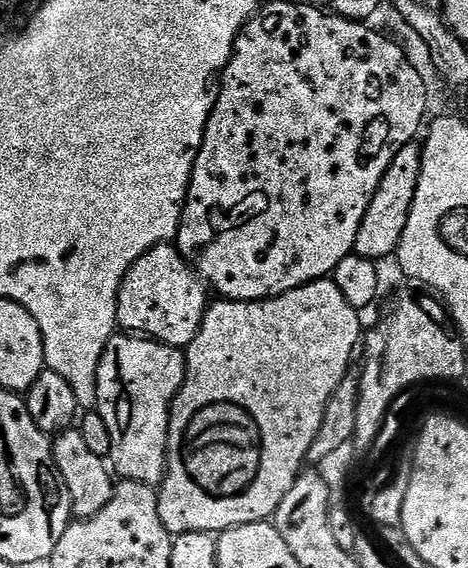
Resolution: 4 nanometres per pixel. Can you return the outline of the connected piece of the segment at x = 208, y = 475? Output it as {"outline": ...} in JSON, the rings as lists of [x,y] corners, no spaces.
{"outline":[[[333,278],[317,279],[306,283],[303,287],[292,289],[288,293],[278,295],[274,299],[260,299],[256,303],[239,303],[237,301],[211,302],[202,318],[200,329],[190,346],[185,348],[186,376],[178,396],[170,405],[170,432],[166,438],[166,473],[157,488],[160,521],[171,536],[192,533],[193,531],[208,531],[221,533],[230,527],[239,527],[249,523],[260,523],[269,520],[277,511],[280,501],[288,497],[288,489],[297,483],[299,475],[304,470],[312,441],[316,441],[316,433],[320,433],[320,425],[324,421],[324,413],[332,393],[340,385],[340,381],[351,370],[350,358],[354,350],[359,350],[364,339],[362,319],[359,308],[348,305],[344,293],[334,284]]]}

